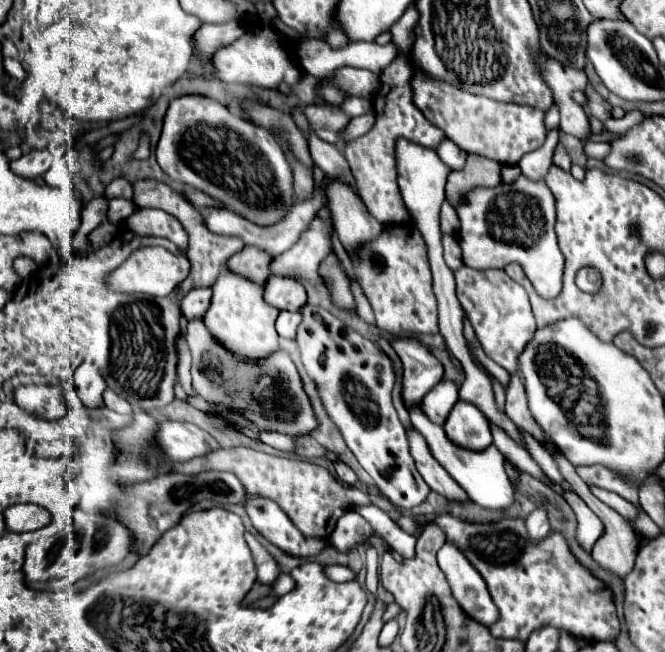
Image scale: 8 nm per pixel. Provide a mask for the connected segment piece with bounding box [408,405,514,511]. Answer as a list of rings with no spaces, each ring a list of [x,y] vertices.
[[[420,405],[408,407],[408,413],[410,413],[410,423],[412,423],[412,427],[418,429],[418,431],[424,435],[424,439],[426,439],[426,443],[428,443],[432,455],[434,455],[434,457],[438,459],[438,463],[448,471],[448,475],[468,493],[468,497],[470,497],[472,501],[476,501],[476,503],[482,505],[482,507],[496,509],[496,511],[498,511],[498,509],[504,509],[504,507],[510,507],[510,505],[514,503],[514,489],[512,489],[510,479],[508,479],[508,475],[506,475],[506,471],[504,471],[504,457],[502,457],[502,453],[500,453],[494,445],[490,445],[490,447],[484,449],[484,451],[462,449],[462,447],[454,445],[454,443],[448,439],[448,435],[446,435],[446,431],[444,431],[442,425],[436,425],[436,423],[428,421],[428,417],[426,417],[424,411],[420,409]]]

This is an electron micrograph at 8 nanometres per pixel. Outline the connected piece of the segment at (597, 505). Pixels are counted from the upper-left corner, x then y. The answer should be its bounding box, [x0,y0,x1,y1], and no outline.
[554,453,638,577]

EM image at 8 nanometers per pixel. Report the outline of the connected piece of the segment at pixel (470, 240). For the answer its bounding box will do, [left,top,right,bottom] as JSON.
[456,175,564,297]

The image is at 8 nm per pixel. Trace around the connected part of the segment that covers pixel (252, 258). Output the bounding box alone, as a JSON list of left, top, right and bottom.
[228,247,272,285]

